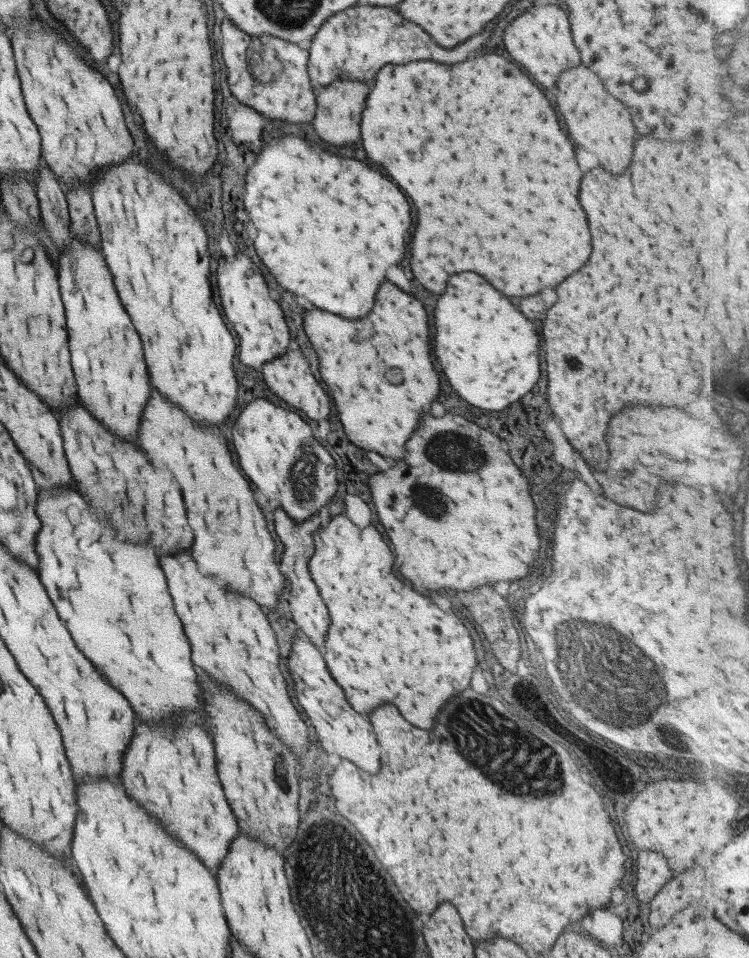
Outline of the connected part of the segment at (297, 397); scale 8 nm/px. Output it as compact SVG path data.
M289 348L286 354L267 362L263 366L264 380L266 380L268 388L270 388L270 392L276 394L278 398L287 402L291 407L298 408L300 412L304 412L304 416L308 416L310 420L322 422L322 420L326 420L330 416L328 394L318 386L312 372L308 372L310 368L308 368L308 362L304 360L300 348L296 348L296 350L290 350Z

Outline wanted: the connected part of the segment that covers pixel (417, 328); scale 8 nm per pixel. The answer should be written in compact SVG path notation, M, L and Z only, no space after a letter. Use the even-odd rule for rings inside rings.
M386 280L378 288L374 310L362 320L346 320L322 310L304 310L304 332L316 348L320 374L332 388L338 418L350 436L348 440L380 456L404 458L406 450L402 444L418 426L418 416L428 412L430 402L440 394L432 346L428 344L428 314L422 302ZM390 368L404 370L404 384L388 384L384 374Z

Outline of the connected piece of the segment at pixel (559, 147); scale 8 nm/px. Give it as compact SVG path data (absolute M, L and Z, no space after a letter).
M488 54L480 58L466 60L462 64L436 64L428 60L418 60L410 64L388 64L376 74L376 82L372 92L366 98L366 108L362 114L362 142L366 154L386 166L386 172L392 176L392 180L404 188L412 204L416 206L418 222L416 222L416 234L412 236L412 262L410 270L420 280L424 288L430 292L444 292L446 282L452 274L458 272L478 272L494 288L508 296L530 296L538 294L546 286L556 286L568 276L572 276L580 266L586 264L592 246L590 246L590 230L586 214L578 202L578 186L582 180L582 170L578 168L574 146L570 144L568 136L562 132L556 112L550 106L550 100L538 90L538 86L512 62L498 54Z

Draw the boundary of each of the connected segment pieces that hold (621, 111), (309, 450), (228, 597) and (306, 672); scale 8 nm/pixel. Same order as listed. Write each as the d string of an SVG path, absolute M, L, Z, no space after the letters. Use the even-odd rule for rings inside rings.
M584 64L562 72L556 88L558 88L556 92L558 108L570 130L572 140L592 150L606 170L614 174L624 172L624 168L630 166L634 148L632 144L636 140L636 128L632 124L628 108L621 100L614 100L614 96L606 92L603 80Z
M264 398L250 402L242 414L238 416L234 428L232 428L232 442L236 446L238 462L248 476L248 480L254 484L258 492L268 500L276 500L279 508L294 521L302 522L308 520L312 515L318 513L322 507L329 506L332 498L337 491L336 484L336 464L334 458L328 454L328 450L318 440L312 436L310 424L300 417L297 413L286 409L278 408L272 402L266 402Z
M188 552L174 558L162 556L160 564L166 572L176 614L182 620L192 648L192 662L218 684L224 684L238 698L261 712L269 730L294 754L305 754L308 744L306 724L290 702L286 682L278 668L278 640L260 606L250 598L240 598L234 592L222 590L218 584L212 584L210 578L198 574Z
M298 634L296 636L289 656L288 668L296 680L296 698L314 725L320 745L328 755L338 754L341 758L354 762L358 768L370 774L378 774L380 750L378 750L377 732L373 724L368 722L370 715L362 716L348 704L342 692L343 688L334 682L334 678L328 672L322 654L314 648L314 644L306 636L298 636Z

